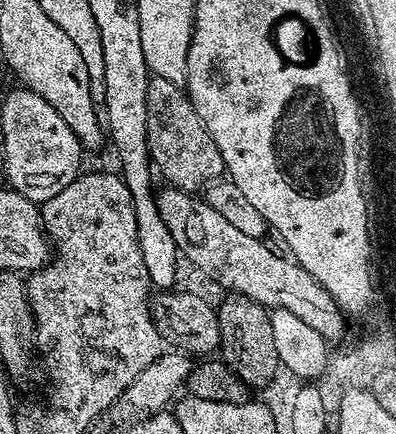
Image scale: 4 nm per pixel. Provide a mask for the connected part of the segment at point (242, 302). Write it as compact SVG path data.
M235 294L225 295L225 300L218 304L216 317L220 323L220 346L218 349L219 359L224 361L249 389L264 388L276 376L276 371L281 371L282 365L278 358L278 350L274 347L274 326L270 326L269 309L264 308L258 302L254 302L245 296Z

